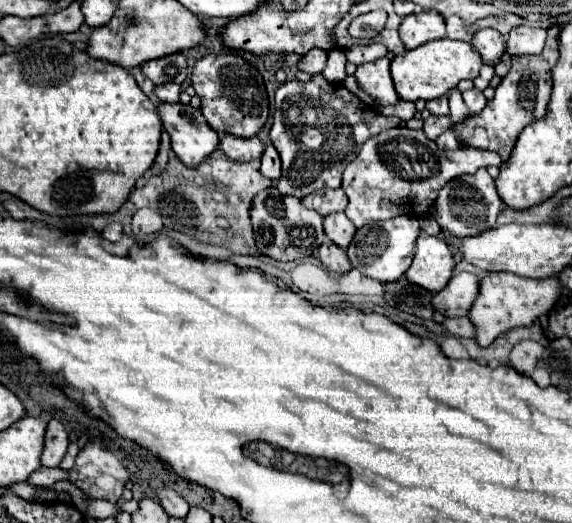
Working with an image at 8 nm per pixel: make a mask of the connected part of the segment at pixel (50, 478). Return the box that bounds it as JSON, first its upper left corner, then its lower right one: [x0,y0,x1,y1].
[27,468,69,486]

